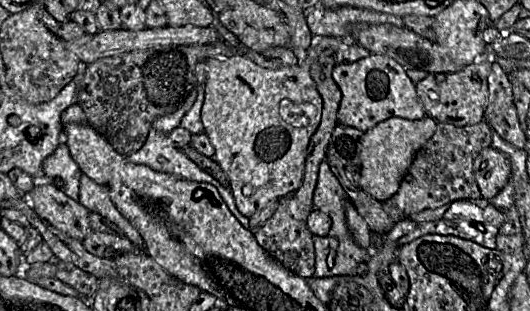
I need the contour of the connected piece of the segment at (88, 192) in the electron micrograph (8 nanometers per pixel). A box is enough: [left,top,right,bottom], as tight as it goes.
[78,174,145,251]

